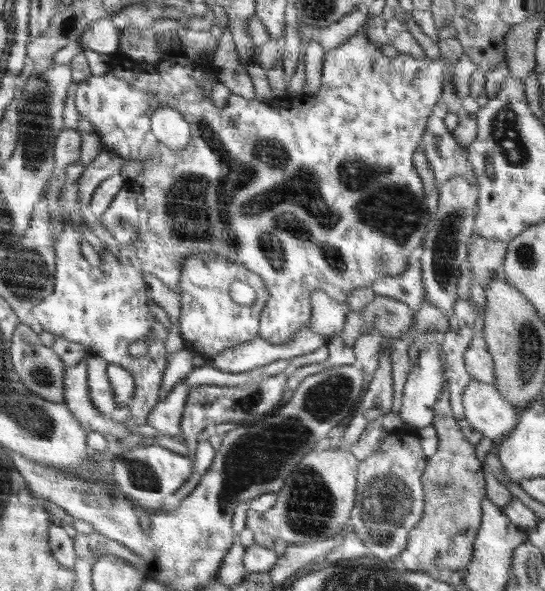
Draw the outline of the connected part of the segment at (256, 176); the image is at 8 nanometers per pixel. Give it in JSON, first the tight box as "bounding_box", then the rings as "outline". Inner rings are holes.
{"bounding_box":[31,17,445,428],"outline":[[[110,17],[102,18],[101,20],[93,21],[87,28],[83,31],[82,37],[79,39],[79,41],[82,44],[83,48],[88,47],[92,50],[95,50],[97,53],[101,54],[109,54],[109,66],[110,71],[107,72],[104,75],[91,75],[89,78],[85,80],[81,80],[78,82],[77,86],[77,93],[76,93],[76,107],[77,110],[80,112],[81,115],[84,116],[84,118],[90,122],[93,125],[93,128],[96,130],[100,142],[102,143],[103,150],[111,151],[117,154],[117,156],[120,156],[124,160],[142,160],[143,168],[142,171],[136,176],[135,179],[130,181],[129,185],[132,187],[134,193],[136,194],[136,203],[138,204],[138,212],[139,212],[139,218],[138,218],[138,239],[132,244],[132,245],[125,245],[121,244],[119,246],[119,252],[117,252],[117,256],[115,254],[111,253],[111,251],[108,251],[106,248],[103,249],[100,252],[100,262],[99,266],[92,266],[89,264],[87,259],[83,257],[83,254],[81,253],[81,247],[79,240],[83,238],[81,231],[79,230],[79,227],[77,227],[77,224],[73,224],[71,221],[67,221],[65,224],[65,227],[63,228],[64,231],[61,231],[57,234],[55,237],[56,243],[54,244],[55,249],[55,274],[54,274],[54,291],[49,295],[46,296],[37,306],[34,306],[31,310],[32,318],[34,320],[37,320],[39,322],[39,325],[43,327],[43,329],[51,334],[58,334],[59,337],[62,337],[63,339],[67,339],[69,341],[73,341],[73,343],[79,343],[82,346],[85,346],[90,353],[96,354],[98,356],[101,356],[105,361],[108,363],[113,364],[120,364],[127,370],[127,372],[131,373],[131,376],[135,379],[135,392],[133,392],[133,401],[128,405],[129,406],[129,417],[127,417],[124,420],[124,424],[128,426],[128,428],[137,428],[138,426],[141,426],[143,424],[146,424],[146,418],[148,418],[148,414],[152,412],[154,409],[154,406],[160,402],[159,398],[159,386],[161,385],[161,380],[164,374],[164,368],[166,366],[166,349],[165,349],[165,343],[161,342],[161,340],[157,340],[153,334],[151,333],[151,326],[153,324],[154,316],[151,314],[149,310],[149,297],[147,294],[145,294],[145,285],[143,284],[142,274],[143,272],[150,272],[151,274],[154,274],[159,278],[159,280],[162,280],[165,283],[165,286],[168,286],[170,289],[173,289],[174,291],[179,291],[180,295],[180,303],[181,305],[181,311],[179,312],[179,328],[181,328],[181,334],[183,334],[183,339],[185,339],[186,346],[188,348],[191,348],[193,352],[201,353],[204,357],[208,359],[212,359],[217,354],[221,354],[223,350],[227,350],[229,348],[233,348],[233,346],[239,346],[239,344],[245,344],[245,342],[251,342],[253,341],[253,338],[263,338],[264,340],[267,340],[268,342],[271,342],[272,344],[279,344],[279,345],[285,345],[289,344],[289,342],[293,341],[293,338],[297,336],[297,332],[302,331],[303,329],[307,329],[307,324],[309,324],[309,320],[311,320],[311,303],[310,298],[312,295],[312,292],[317,292],[318,290],[322,290],[327,294],[327,296],[330,296],[333,300],[339,301],[340,303],[345,303],[347,300],[347,297],[350,295],[350,292],[353,292],[353,290],[361,288],[361,287],[371,287],[372,284],[375,281],[378,281],[379,279],[387,278],[387,276],[397,276],[398,274],[401,274],[402,272],[405,272],[407,270],[407,262],[409,262],[409,254],[415,250],[419,246],[419,242],[423,240],[423,236],[426,236],[425,232],[427,232],[427,220],[430,220],[433,224],[433,219],[429,219],[428,210],[426,208],[423,208],[423,200],[425,200],[425,193],[423,190],[422,180],[419,176],[419,173],[415,170],[412,158],[414,155],[415,150],[417,150],[417,144],[419,144],[419,140],[421,140],[421,136],[423,136],[423,132],[425,132],[425,124],[427,124],[427,120],[429,120],[429,116],[433,114],[433,108],[435,108],[435,104],[437,104],[437,100],[441,98],[441,92],[443,92],[443,72],[445,72],[445,61],[443,58],[439,57],[437,59],[431,59],[427,56],[421,57],[421,58],[413,58],[413,56],[405,54],[405,53],[398,53],[398,55],[395,58],[387,58],[380,50],[381,50],[381,44],[373,44],[366,35],[366,32],[364,32],[364,26],[359,28],[357,33],[353,35],[353,37],[350,37],[347,39],[347,42],[344,42],[341,44],[341,46],[338,46],[337,48],[333,48],[333,50],[328,50],[325,52],[325,56],[323,56],[323,64],[322,64],[322,75],[321,75],[321,88],[318,90],[318,93],[313,97],[311,95],[306,95],[304,93],[298,94],[295,97],[293,96],[276,96],[272,99],[272,102],[270,102],[270,98],[264,100],[264,101],[258,101],[257,99],[251,99],[247,100],[247,98],[243,98],[243,96],[239,96],[238,94],[235,94],[234,92],[230,92],[229,98],[227,98],[227,104],[223,108],[217,108],[212,101],[212,98],[210,99],[205,93],[204,90],[208,90],[208,92],[212,93],[212,84],[210,83],[210,80],[212,78],[216,78],[218,82],[217,76],[213,72],[208,72],[207,67],[202,67],[201,64],[199,64],[199,60],[193,60],[193,58],[187,58],[187,56],[182,55],[181,53],[176,54],[167,54],[164,59],[162,59],[159,62],[159,65],[156,67],[156,70],[153,70],[151,73],[148,72],[146,69],[146,64],[142,63],[139,59],[135,60],[129,60],[126,55],[123,55],[122,53],[119,53],[118,45],[119,45],[119,37],[120,37],[121,29],[117,28],[117,25],[113,23],[113,20]],[[163,106],[170,106],[171,108],[175,108],[175,110],[178,110],[182,115],[184,120],[189,124],[190,127],[190,139],[188,142],[188,145],[183,148],[183,150],[171,150],[167,146],[163,145],[163,143],[160,143],[155,138],[155,135],[151,133],[151,115],[157,108]],[[201,252],[209,252],[209,254],[215,254],[215,256],[225,256],[227,260],[221,260],[221,258],[211,258],[211,256],[207,256],[207,254],[201,254]],[[235,281],[241,281],[244,283],[247,283],[249,286],[252,286],[255,289],[256,299],[248,305],[242,305],[237,304],[232,299],[232,296],[230,295],[230,286]],[[138,340],[148,341],[149,342],[149,348],[147,349],[147,354],[143,356],[132,356],[129,353],[129,346]]]}

